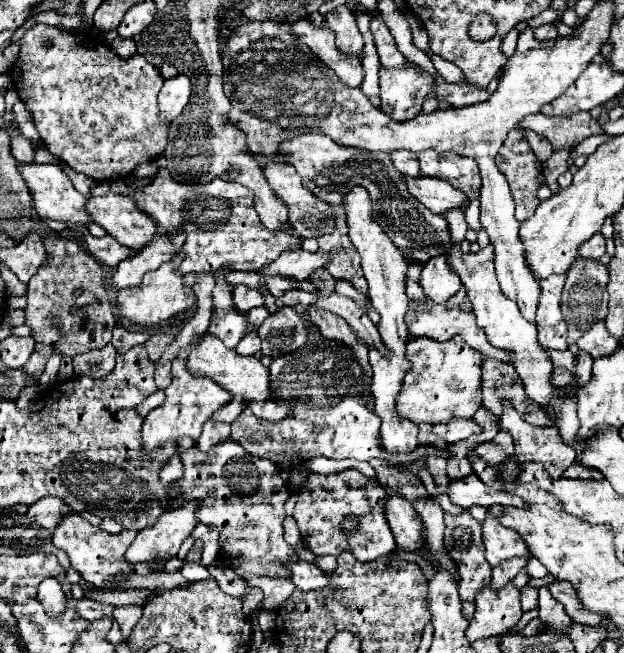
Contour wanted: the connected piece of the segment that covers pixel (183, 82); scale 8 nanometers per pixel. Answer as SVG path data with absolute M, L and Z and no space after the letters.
M175 76L171 80L165 80L161 92L159 92L159 118L163 124L173 122L183 108L187 106L191 96L191 82L187 76Z

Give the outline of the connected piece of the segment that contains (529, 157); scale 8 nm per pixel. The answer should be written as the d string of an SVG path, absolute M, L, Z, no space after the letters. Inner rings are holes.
M519 128L507 134L495 162L511 186L515 200L515 218L521 222L539 206L537 190L541 188L541 182L537 180L537 156L533 154Z

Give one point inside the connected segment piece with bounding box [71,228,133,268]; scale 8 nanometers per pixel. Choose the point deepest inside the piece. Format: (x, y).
(107, 250)

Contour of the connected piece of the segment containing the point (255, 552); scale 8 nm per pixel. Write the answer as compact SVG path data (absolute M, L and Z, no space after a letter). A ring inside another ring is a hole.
M225 440L215 444L209 452L199 452L199 450L183 450L181 452L183 464L185 464L185 476L181 480L177 480L177 486L173 490L173 502L171 508L177 508L181 504L185 504L187 500L199 500L199 520L203 524L213 524L219 528L221 534L221 550L219 550L219 558L217 564L223 566L231 566L237 574L243 572L257 572L257 574L267 574L267 576L287 576L287 562L295 560L295 548L289 546L283 538L283 518L285 518L285 500L289 498L289 486L283 484L277 464L273 464L271 460L265 458L255 458L251 454L247 454L243 450L243 446L239 446L237 442Z

